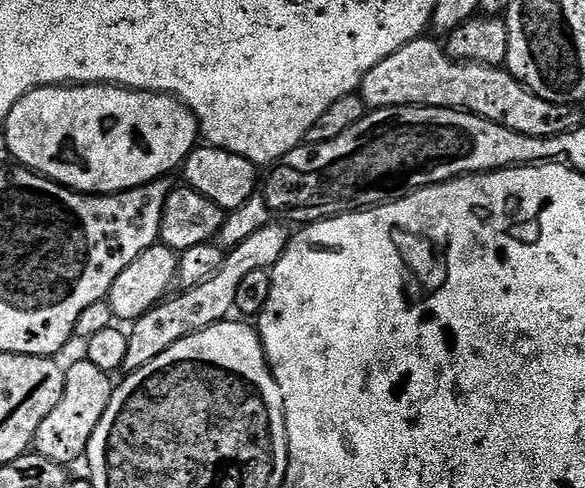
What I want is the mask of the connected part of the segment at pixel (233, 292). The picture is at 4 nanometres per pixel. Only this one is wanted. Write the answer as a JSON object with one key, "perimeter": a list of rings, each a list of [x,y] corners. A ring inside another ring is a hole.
{"perimeter":[[[283,222],[271,223],[258,229],[258,233],[250,233],[250,237],[246,237],[246,241],[242,241],[225,254],[222,269],[218,273],[214,273],[214,277],[210,277],[210,281],[189,291],[181,290],[180,295],[173,294],[171,297],[165,298],[131,324],[128,331],[126,361],[122,368],[123,374],[129,375],[142,369],[142,365],[150,365],[150,361],[154,361],[154,357],[159,357],[161,353],[166,353],[166,349],[170,349],[170,345],[178,345],[178,341],[182,341],[210,325],[225,322],[231,316],[228,314],[236,311],[238,284],[247,275],[254,273],[254,269],[271,269],[282,257],[290,238],[290,231],[284,227],[287,226]]]}

